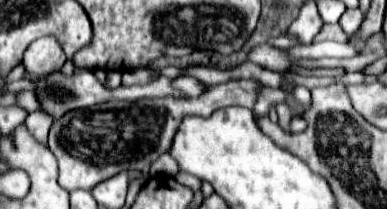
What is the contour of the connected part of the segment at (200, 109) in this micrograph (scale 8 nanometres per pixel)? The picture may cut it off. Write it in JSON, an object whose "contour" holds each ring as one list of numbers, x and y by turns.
{"contour":[[228,81,210,87,196,99,140,99,140,101,108,101,98,107,70,111,54,121,48,147,58,159,58,183,66,191,94,189,98,183,118,175,120,171,148,171,148,167,170,151,174,135,186,115,210,117,214,111,230,105,252,109,256,99,256,81]]}

